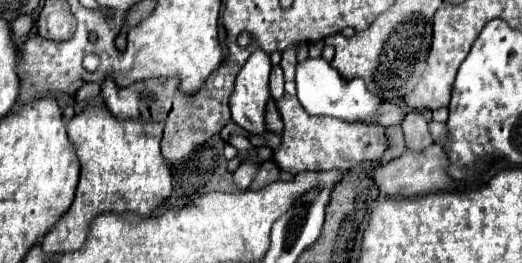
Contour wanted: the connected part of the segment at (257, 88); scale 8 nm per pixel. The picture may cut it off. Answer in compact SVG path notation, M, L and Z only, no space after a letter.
M261 49L255 51L239 71L231 93L231 119L251 135L259 135L267 129L265 107L271 99L269 71L269 55Z

